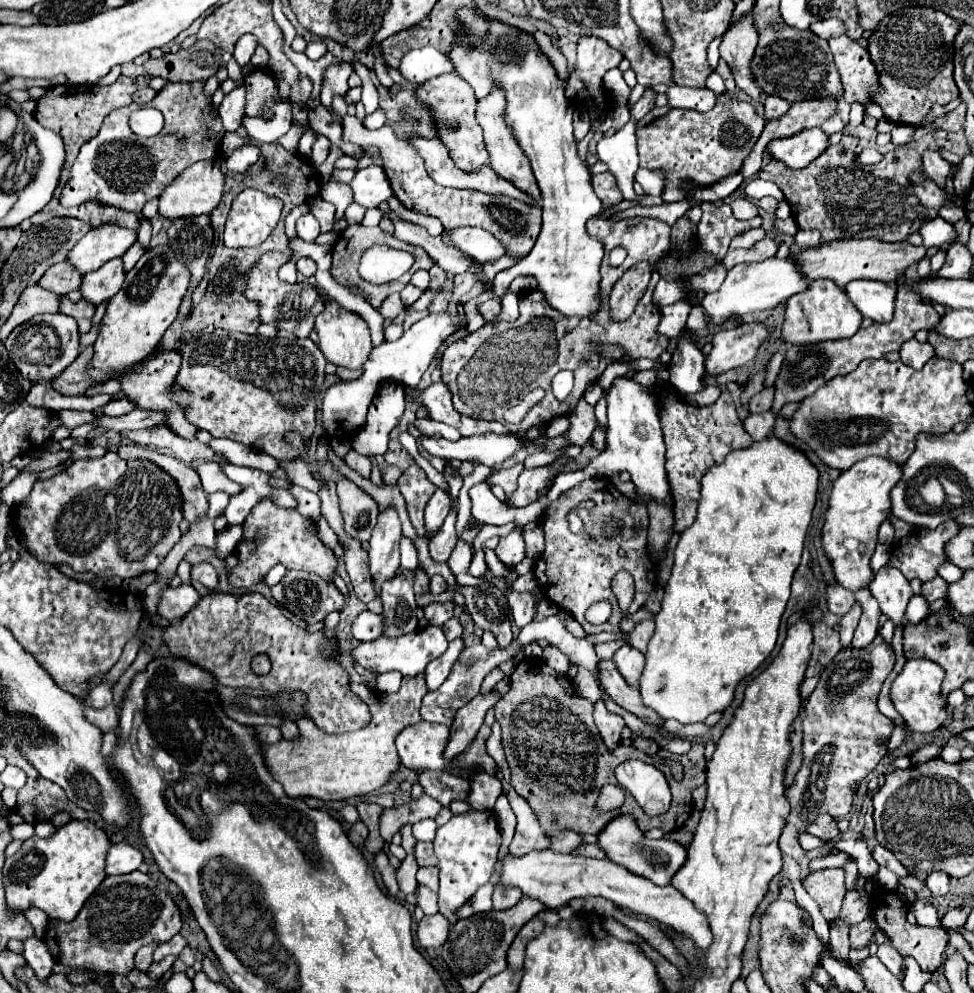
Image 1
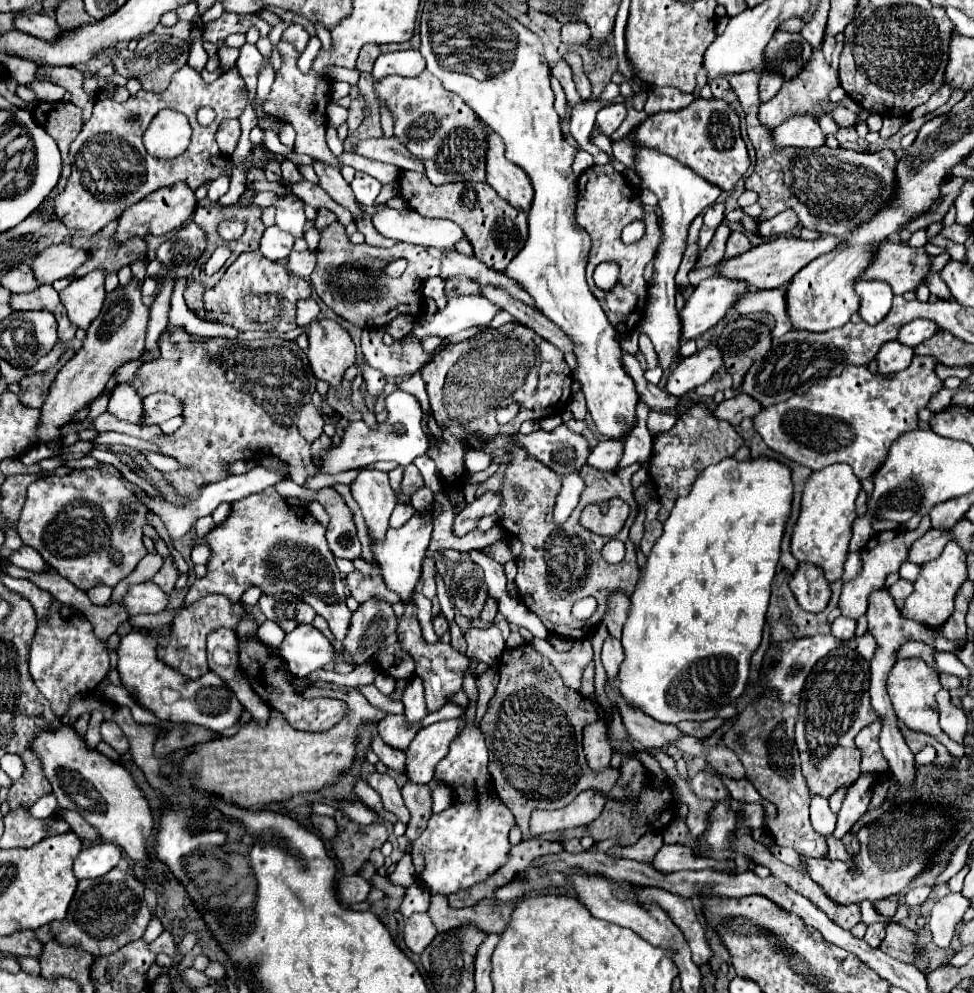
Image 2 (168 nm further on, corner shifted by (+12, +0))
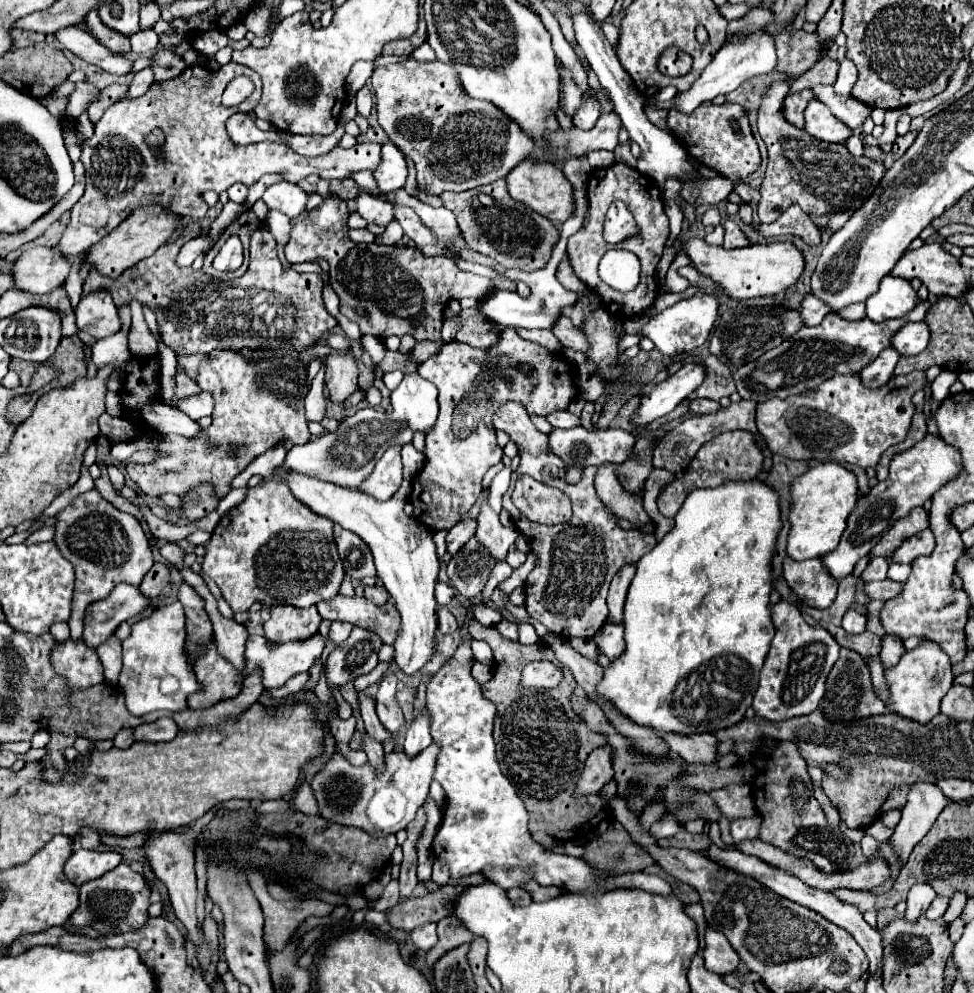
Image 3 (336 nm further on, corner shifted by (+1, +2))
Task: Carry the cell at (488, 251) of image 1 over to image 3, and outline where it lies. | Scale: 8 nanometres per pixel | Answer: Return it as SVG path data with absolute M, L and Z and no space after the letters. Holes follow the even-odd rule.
M360 193L356 197L358 203L358 213L368 221L368 223L376 223L382 227L388 227L394 221L394 205L388 201L380 201L374 199L372 195Z

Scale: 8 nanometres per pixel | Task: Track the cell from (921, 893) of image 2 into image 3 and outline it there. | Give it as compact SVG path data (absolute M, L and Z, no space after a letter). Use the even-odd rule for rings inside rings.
M914 885L906 899L906 903L908 903L908 909L904 913L906 919L908 921L918 919L928 909L928 905L932 903L934 897L936 897L936 893L934 893L934 889L930 889L930 885Z

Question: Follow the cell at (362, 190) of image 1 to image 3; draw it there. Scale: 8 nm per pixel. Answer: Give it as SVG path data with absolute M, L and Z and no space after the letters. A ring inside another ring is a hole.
M384 143L382 147L382 163L374 171L374 179L378 183L378 189L382 191L394 191L404 185L408 177L406 161L402 151L394 143Z

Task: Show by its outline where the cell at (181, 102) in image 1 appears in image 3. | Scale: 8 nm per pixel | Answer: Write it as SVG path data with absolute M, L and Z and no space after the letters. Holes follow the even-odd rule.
M230 61L218 71L210 71L202 65L190 65L182 75L170 81L152 83L144 95L122 99L108 107L96 123L94 135L82 143L80 161L86 169L86 191L72 207L72 219L64 229L58 249L66 257L74 257L90 249L90 245L106 237L140 205L162 203L174 213L198 221L209 209L202 195L210 189L222 193L234 183L254 185L266 173L280 173L290 183L300 183L310 173L332 181L362 169L374 171L380 165L382 145L368 141L356 143L350 149L336 147L328 155L314 159L302 157L292 149L270 141L246 147L234 145L226 133L226 121L234 113L252 112L261 95L262 81L258 73L246 65ZM236 75L250 77L256 89L241 104L225 107L221 102L224 89ZM156 127L162 127L166 135L162 157L156 157L154 149L146 145L146 133L152 133Z

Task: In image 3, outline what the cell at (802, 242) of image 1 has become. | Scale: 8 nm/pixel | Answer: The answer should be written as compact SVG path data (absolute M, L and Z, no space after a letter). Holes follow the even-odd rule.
M844 211L844 213L834 213L834 215L830 215L828 231L830 231L830 233L836 233L838 229L842 229L842 225L850 219L850 215L852 215L852 211Z

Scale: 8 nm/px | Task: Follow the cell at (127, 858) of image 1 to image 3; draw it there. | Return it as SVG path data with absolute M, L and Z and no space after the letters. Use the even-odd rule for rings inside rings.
M76 847L64 867L64 873L66 877L70 877L70 881L82 885L86 881L102 877L120 863L122 863L122 855L118 851L90 851Z

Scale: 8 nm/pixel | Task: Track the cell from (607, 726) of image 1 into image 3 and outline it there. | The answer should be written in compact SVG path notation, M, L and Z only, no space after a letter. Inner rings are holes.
M610 745L594 749L584 765L582 779L578 781L578 793L588 795L600 791L614 777L614 769L610 765Z

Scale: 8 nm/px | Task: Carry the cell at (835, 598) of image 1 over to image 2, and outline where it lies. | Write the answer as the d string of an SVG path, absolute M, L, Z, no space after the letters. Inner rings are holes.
M799 563L797 571L789 577L789 587L801 609L819 613L827 607L831 589L823 575L823 569L813 563Z

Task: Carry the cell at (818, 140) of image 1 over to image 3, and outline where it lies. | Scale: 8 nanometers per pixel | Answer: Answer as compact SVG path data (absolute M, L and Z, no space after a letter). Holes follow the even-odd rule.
M810 101L804 111L804 131L826 143L844 143L852 131L840 123L822 101Z

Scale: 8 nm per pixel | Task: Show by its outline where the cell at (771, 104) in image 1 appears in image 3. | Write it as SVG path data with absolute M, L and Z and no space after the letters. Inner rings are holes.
M790 21L790 25L786 25L786 29L776 35L776 71L786 79L798 79L816 63L820 49L822 45L818 43L816 33L808 35L802 29L794 29L794 21Z

